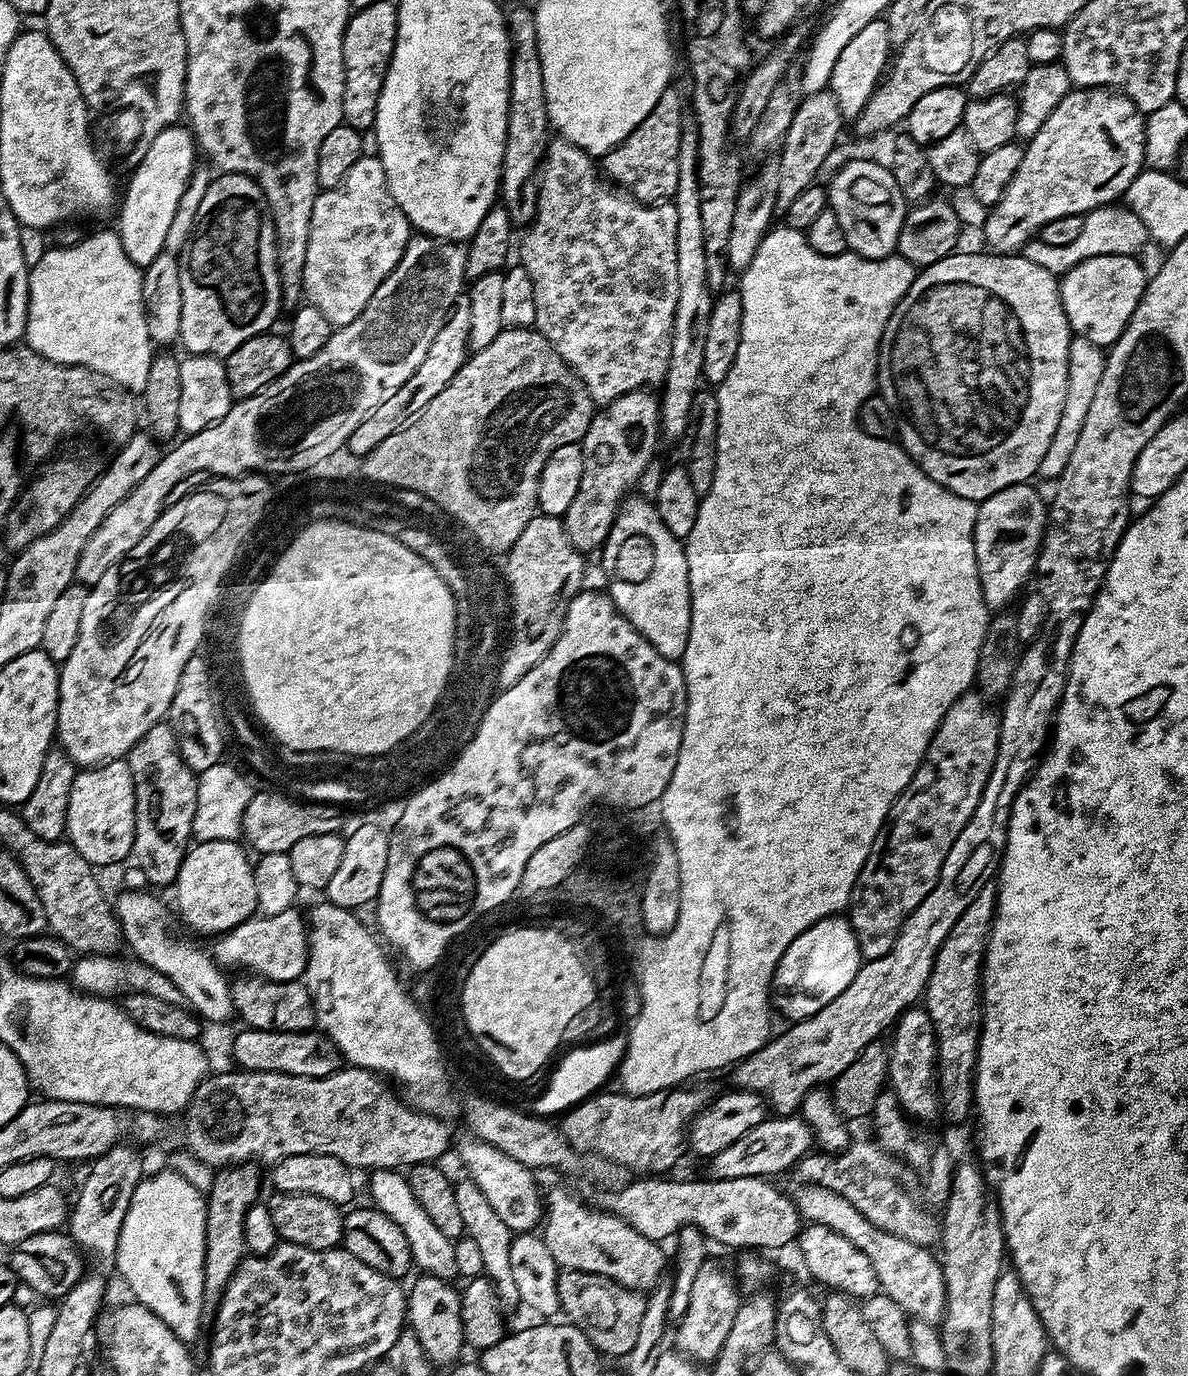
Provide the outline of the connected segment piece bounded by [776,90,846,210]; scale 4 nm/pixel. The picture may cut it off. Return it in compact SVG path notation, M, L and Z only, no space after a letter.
M831 90L815 92L804 96L794 110L794 122L790 122L790 130L784 143L778 149L778 198L777 209L783 210L806 190L806 186L817 183L820 171L828 160L828 155L836 148L840 140L840 131L846 127L844 115L838 110L838 102Z

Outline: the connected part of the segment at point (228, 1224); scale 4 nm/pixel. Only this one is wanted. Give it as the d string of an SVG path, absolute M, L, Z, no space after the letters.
M245 1162L225 1166L213 1175L212 1188L207 1192L206 1258L204 1259L204 1306L215 1309L222 1294L246 1255L244 1247L244 1215L257 1203L260 1192L261 1169L255 1163Z

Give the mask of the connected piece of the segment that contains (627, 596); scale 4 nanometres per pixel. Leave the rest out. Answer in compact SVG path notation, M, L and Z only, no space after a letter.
M639 494L625 496L610 526L610 534L602 545L604 552L604 572L608 575L609 584L606 591L611 596L616 609L634 625L662 654L662 658L683 661L686 642L690 638L690 618L692 617L692 599L688 585L688 563L684 553L684 544L670 530L658 514L655 503Z

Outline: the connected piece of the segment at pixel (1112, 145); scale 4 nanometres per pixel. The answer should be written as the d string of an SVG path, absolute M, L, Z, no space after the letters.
M1076 88L1068 92L1066 98L1054 106L1054 112L1042 123L1042 128L1027 141L1014 178L1010 178L997 204L991 205L982 227L984 240L989 244L985 245L996 254L1016 254L1042 226L1046 226L1046 222L1054 222L1054 218L1084 216L1103 204L1119 201L1146 164L1145 121L1145 113L1123 92L1110 88Z

